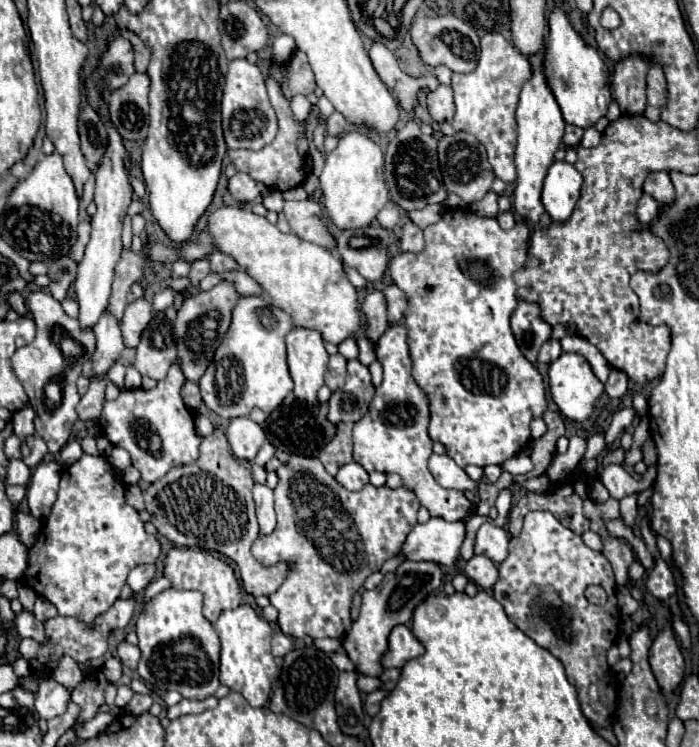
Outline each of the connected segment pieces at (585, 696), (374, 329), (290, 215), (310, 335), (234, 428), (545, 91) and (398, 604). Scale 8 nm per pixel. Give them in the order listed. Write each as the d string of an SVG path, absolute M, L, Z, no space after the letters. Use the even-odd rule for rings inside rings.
M529 512L521 534L509 542L509 556L499 568L493 596L517 628L563 662L569 682L577 688L585 718L595 728L611 728L617 682L607 664L607 650L619 638L621 614L615 598L615 578L607 558L587 548L581 536L559 524L551 512ZM589 584L605 588L609 594L605 606L587 602L585 588Z
M371 292L363 298L361 302L361 312L367 320L365 324L365 334L367 338L377 344L379 338L383 336L383 332L387 330L389 322L387 322L387 304L385 304L385 296L381 292Z
M303 200L303 202L285 202L283 214L293 230L301 240L319 244L327 250L335 248L335 238L323 226L323 208L317 200Z
M293 328L287 334L287 362L295 382L295 398L317 404L317 390L323 386L329 354L319 330Z
M245 416L231 418L229 426L225 430L225 436L231 444L233 454L239 460L247 460L247 458L255 458L257 450L261 448L263 440L265 440L265 428Z
M535 70L533 78L523 86L519 106L517 106L517 124L519 124L519 138L517 138L517 150L515 150L515 164L517 164L517 186L515 186L515 212L519 212L523 218L539 222L543 210L541 204L541 188L543 180L547 176L549 166L555 160L555 152L561 146L565 120L561 114L561 108L547 84L545 70Z
M409 562L397 566L395 572L383 576L381 584L375 590L363 592L363 604L359 618L353 622L351 630L343 638L343 648L347 656L355 664L355 668L367 676L377 676L383 668L379 668L379 656L387 652L387 636L393 626L407 624L413 616L413 610L439 586L443 584L443 574L435 562Z

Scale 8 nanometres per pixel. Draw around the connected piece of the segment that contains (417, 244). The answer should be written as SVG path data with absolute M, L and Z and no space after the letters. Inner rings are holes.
M405 222L401 226L401 250L403 252L423 252L423 248L425 248L423 230L413 222Z

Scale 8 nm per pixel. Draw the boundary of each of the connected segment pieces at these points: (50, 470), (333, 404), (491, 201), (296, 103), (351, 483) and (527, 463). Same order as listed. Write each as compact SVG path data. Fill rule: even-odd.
M41 462L31 476L31 482L27 486L27 504L33 518L39 520L43 526L47 516L51 514L51 506L57 500L59 490L59 478L61 478L61 466L59 462Z
M359 360L347 362L345 386L335 390L329 398L329 422L357 422L367 414L369 402L375 394L369 368Z
M489 192L483 200L475 202L473 208L475 208L477 216L497 216L499 214L499 210L497 210L497 194Z
M297 95L292 98L290 106L295 119L299 123L305 122L310 112L311 103L304 96Z
M357 462L345 464L345 466L337 472L335 478L337 478L339 484L343 484L347 490L361 490L361 488L369 482L367 470L365 470L361 464L357 464Z
M519 452L519 454L513 456L513 458L509 458L509 460L503 464L503 470L511 472L513 476L517 476L517 474L527 474L531 468L533 468L531 458L529 458L527 454L523 454L523 452Z

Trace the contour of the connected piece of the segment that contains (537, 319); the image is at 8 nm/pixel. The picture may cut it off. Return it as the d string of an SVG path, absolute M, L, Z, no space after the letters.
M519 302L517 310L511 316L511 330L523 356L535 364L535 356L539 348L551 336L551 326L539 316L539 306Z

